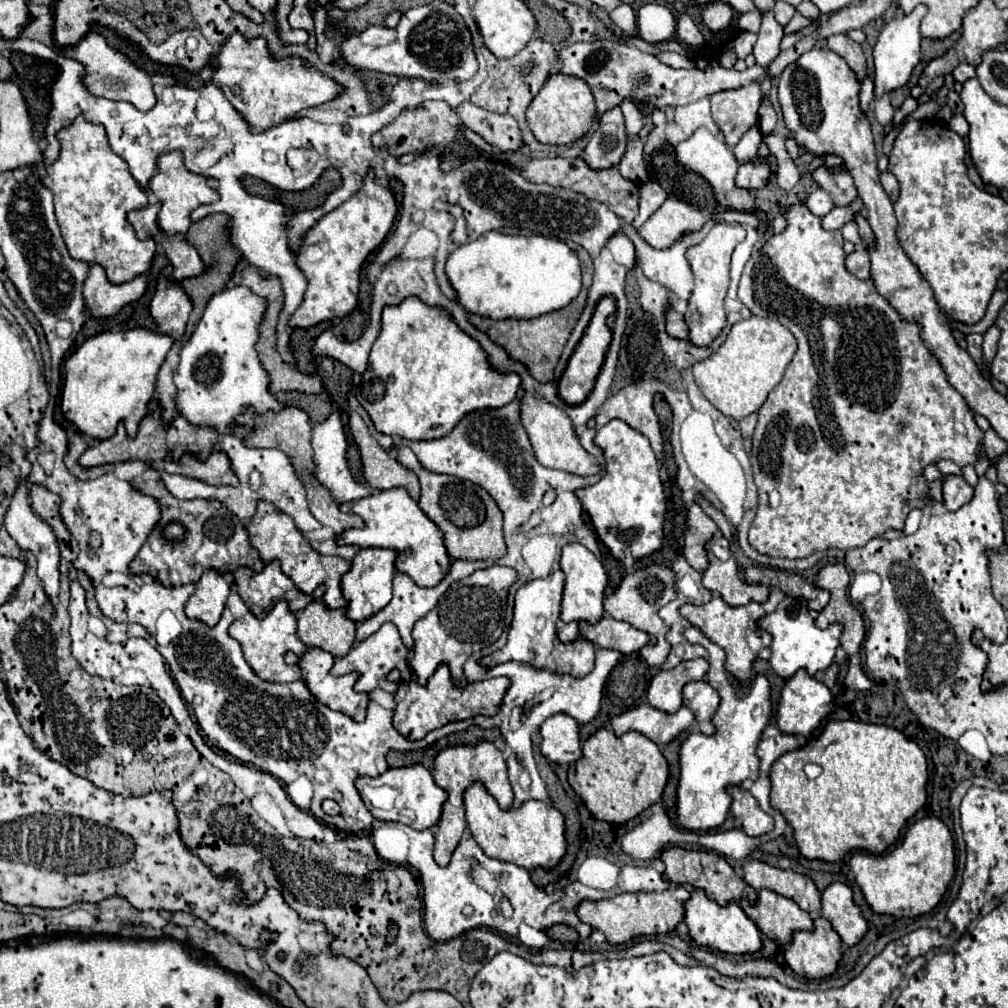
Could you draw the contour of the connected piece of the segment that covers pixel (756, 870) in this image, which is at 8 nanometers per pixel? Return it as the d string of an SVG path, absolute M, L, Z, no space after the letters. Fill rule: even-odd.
M747 861L745 867L745 881L755 889L771 889L791 901L795 901L801 909L817 915L821 909L821 891L815 887L813 879L795 873L791 869L783 871L763 861Z

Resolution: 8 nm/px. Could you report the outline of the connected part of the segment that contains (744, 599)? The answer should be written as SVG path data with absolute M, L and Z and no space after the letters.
M709 551L709 569L703 573L703 587L711 593L721 595L721 599L727 605L747 605L751 601L765 603L769 597L769 591L765 585L747 585L737 575L737 563L735 559L719 561Z

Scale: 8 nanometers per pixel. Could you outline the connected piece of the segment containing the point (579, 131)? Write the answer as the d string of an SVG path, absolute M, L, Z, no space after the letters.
M555 73L545 81L543 89L531 101L527 109L527 123L539 143L569 145L589 133L595 115L597 115L595 101L587 83L577 77Z

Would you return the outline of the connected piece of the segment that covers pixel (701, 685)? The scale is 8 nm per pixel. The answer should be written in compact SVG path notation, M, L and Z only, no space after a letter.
M693 681L683 687L683 705L695 713L699 729L705 735L713 735L715 731L711 717L717 711L719 701L719 693L707 681Z

